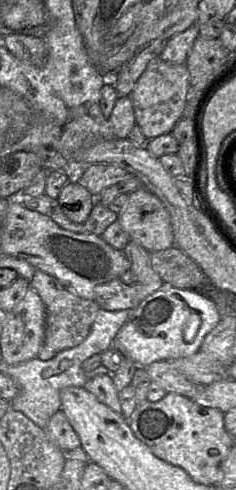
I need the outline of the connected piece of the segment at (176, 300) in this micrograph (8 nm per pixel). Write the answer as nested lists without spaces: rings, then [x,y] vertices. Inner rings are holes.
[[[165,286],[147,296],[133,310],[130,320],[116,335],[113,348],[140,367],[157,361],[192,356],[200,351],[205,336],[220,320],[217,305],[203,292]]]

